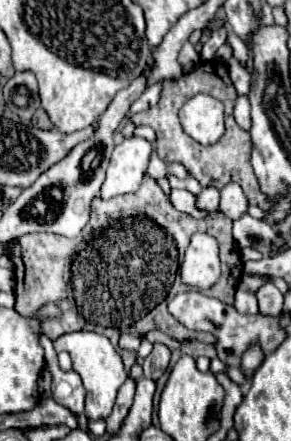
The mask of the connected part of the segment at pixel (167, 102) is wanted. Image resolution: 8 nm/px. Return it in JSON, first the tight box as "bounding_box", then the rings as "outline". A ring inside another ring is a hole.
{"bounding_box":[130,61,258,189],"outline":[[[204,61],[194,71],[184,73],[180,79],[164,81],[164,89],[162,89],[162,97],[160,97],[158,105],[150,107],[144,113],[134,113],[130,117],[130,121],[134,125],[152,127],[156,131],[158,157],[164,159],[166,163],[172,163],[172,161],[182,163],[188,169],[188,173],[200,181],[200,185],[224,187],[228,181],[238,181],[238,183],[246,183],[246,189],[256,189],[258,181],[256,181],[256,175],[252,173],[252,165],[250,165],[250,135],[248,135],[248,131],[238,127],[238,123],[232,117],[234,101],[236,101],[236,89],[230,81],[228,67],[222,63],[216,63],[216,61]],[[196,93],[208,93],[212,97],[218,97],[218,99],[222,99],[222,103],[226,107],[226,133],[216,145],[204,147],[204,145],[192,141],[180,127],[178,111],[184,105],[184,101],[194,97]]]}

